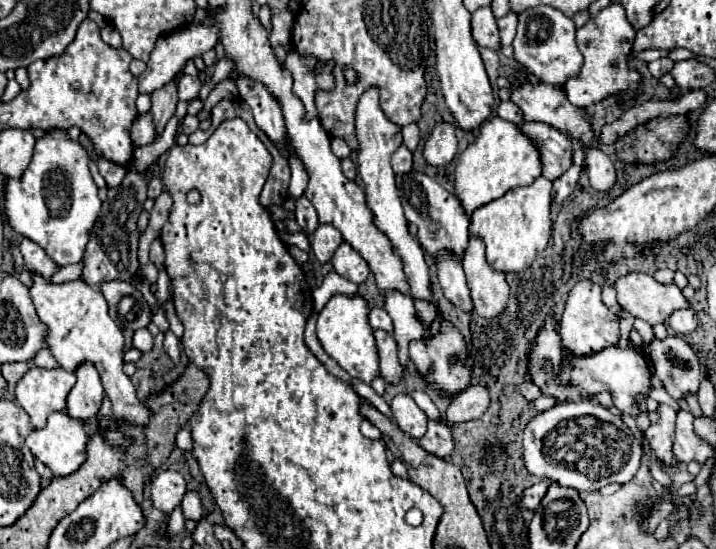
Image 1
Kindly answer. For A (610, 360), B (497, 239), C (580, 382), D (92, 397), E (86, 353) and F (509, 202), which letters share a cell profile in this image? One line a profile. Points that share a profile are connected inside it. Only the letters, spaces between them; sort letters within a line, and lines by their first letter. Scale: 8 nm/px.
A C
B F
D
E

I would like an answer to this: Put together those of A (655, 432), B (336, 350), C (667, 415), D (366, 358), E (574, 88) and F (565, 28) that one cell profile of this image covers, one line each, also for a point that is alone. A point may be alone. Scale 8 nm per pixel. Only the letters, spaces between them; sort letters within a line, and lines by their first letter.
A C
B D
E
F

